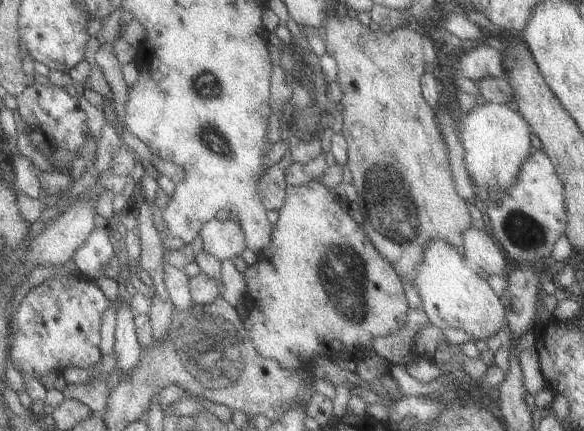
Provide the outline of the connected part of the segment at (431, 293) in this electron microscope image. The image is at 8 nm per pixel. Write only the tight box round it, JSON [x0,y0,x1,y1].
[412,239,504,341]

